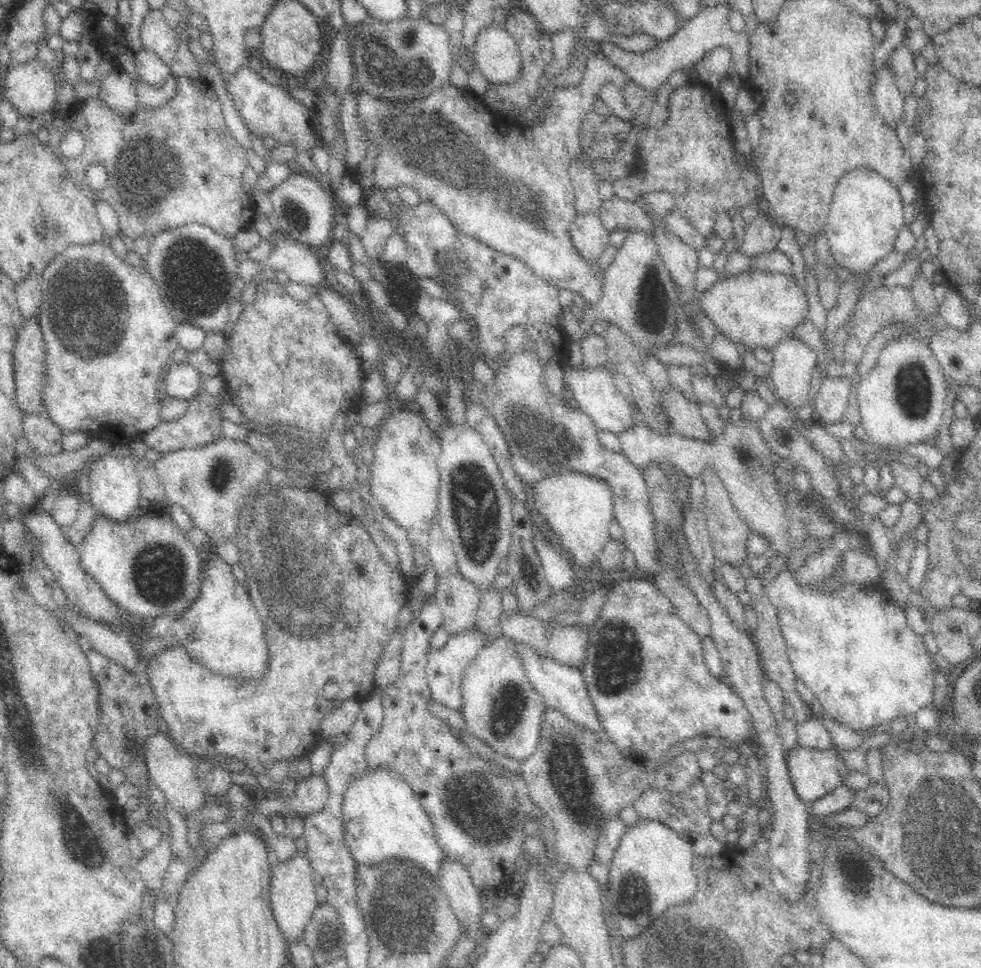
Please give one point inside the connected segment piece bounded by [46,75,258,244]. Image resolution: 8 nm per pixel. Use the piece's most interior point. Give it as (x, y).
(209, 170)

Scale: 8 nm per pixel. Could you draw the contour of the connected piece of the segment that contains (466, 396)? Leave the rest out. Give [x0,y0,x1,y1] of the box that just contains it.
[458,350,660,576]

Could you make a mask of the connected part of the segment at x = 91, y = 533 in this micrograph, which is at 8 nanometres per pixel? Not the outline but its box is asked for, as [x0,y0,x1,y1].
[77,511,205,626]

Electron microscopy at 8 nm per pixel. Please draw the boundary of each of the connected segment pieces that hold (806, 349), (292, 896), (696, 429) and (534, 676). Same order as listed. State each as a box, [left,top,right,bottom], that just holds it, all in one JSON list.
[[769,339,816,413],[269,851,320,945],[659,389,716,443],[511,640,604,735]]

